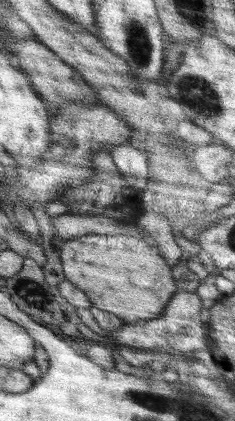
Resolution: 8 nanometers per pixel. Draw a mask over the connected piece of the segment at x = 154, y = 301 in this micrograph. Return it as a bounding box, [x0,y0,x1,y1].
[59,234,177,324]

